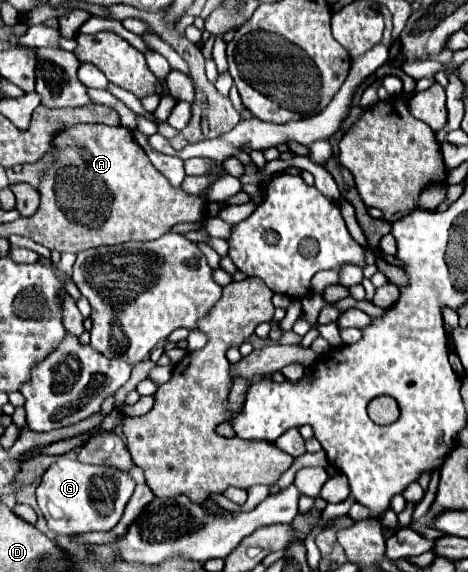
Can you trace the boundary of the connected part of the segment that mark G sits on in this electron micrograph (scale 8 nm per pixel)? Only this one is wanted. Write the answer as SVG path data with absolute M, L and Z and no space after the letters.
M59 458L41 478L37 486L37 504L43 512L47 526L55 534L85 534L111 530L123 516L123 510L135 490L131 474L109 470L107 466L87 466L77 460Z

